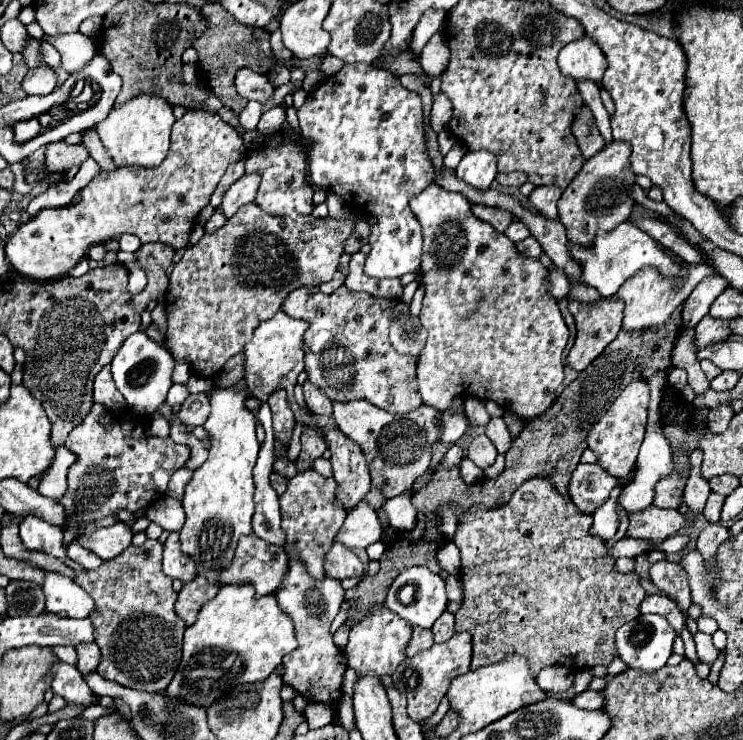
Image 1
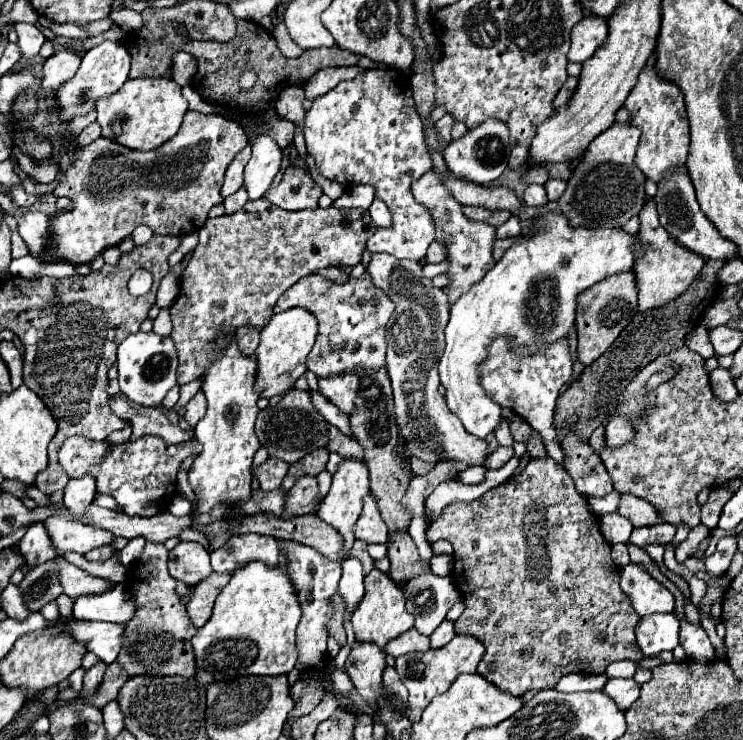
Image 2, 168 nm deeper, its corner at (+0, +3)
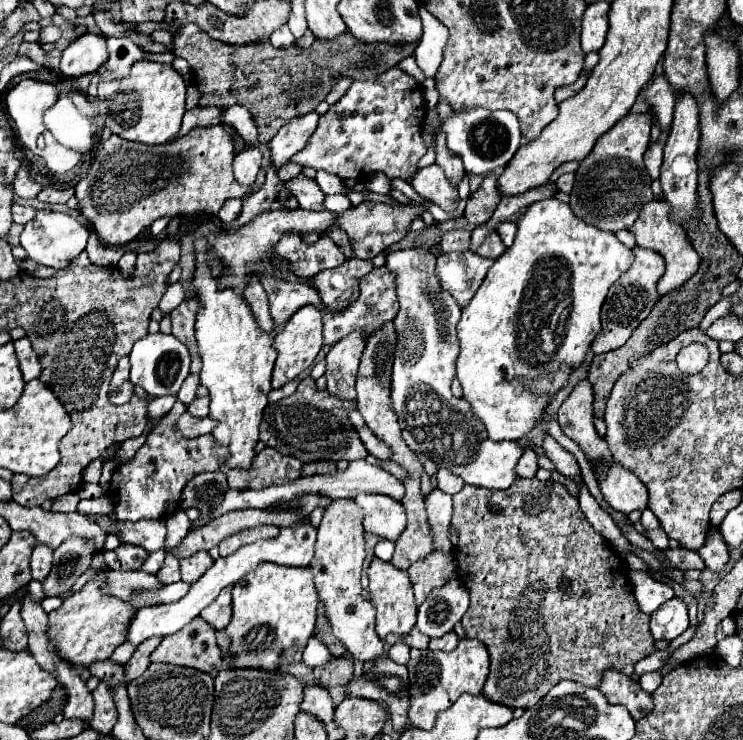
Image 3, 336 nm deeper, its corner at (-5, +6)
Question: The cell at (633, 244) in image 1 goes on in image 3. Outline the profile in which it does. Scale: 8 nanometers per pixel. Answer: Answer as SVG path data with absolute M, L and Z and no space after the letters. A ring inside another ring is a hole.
M556 198L534 202L526 210L518 220L514 244L488 270L474 298L462 308L458 322L460 352L456 356L456 378L462 386L464 400L470 404L470 412L486 426L488 438L518 440L542 418L548 402L528 394L524 388L516 388L512 380L554 372L560 362L576 368L584 360L594 336L602 330L600 308L608 288L632 262L632 248L624 246L612 232L584 224L572 214L568 204Z

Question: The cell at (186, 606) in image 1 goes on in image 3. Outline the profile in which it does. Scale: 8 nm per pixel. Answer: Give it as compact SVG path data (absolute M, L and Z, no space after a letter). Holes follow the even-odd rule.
M232 586L224 588L220 592L220 596L200 612L200 616L208 624L212 624L216 630L222 630L228 624L230 616L232 616L232 602L230 602L232 598L230 598L230 594L232 594Z

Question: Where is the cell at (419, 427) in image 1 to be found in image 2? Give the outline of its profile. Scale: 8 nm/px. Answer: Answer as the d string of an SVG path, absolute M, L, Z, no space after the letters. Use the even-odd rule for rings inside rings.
M343 373L319 379L319 393L347 415L353 411L357 389L359 389L359 377L355 373Z

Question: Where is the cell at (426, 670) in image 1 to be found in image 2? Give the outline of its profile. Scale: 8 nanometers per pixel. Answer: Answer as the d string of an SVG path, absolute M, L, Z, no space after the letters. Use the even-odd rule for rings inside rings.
M455 635L455 639L451 639L445 647L441 649L429 649L425 653L407 653L397 657L397 673L401 675L405 687L409 689L409 719L415 723L421 719L423 709L431 703L431 699L439 693L445 693L453 679L457 679L461 673L475 673L479 661L483 659L483 643L475 641L473 637L467 635Z

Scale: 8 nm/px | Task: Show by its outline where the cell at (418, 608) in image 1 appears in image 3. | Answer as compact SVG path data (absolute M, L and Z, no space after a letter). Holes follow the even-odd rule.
M448 580L444 586L434 588L428 598L418 606L416 628L430 636L438 638L454 628L456 622L468 610L470 596L462 580Z

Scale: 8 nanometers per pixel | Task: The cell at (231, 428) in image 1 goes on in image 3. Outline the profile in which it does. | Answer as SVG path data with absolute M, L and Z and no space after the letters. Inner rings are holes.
M206 240L196 242L196 260L198 270L192 280L194 292L202 304L202 310L196 316L196 344L202 358L200 384L210 392L210 418L218 422L212 430L212 436L218 444L230 450L230 456L222 460L224 466L250 466L256 456L258 444L258 426L266 406L266 396L272 390L270 378L276 360L276 350L272 348L272 334L264 334L246 300L236 296L230 288L218 290L216 278L210 276L208 258L204 250L208 248Z

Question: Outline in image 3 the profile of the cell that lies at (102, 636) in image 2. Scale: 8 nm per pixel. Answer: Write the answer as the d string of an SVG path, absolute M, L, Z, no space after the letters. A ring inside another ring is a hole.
M306 524L304 528L294 528L294 530L284 528L272 540L258 540L254 544L240 548L238 552L234 552L226 558L218 558L214 562L214 566L210 570L206 570L204 576L200 576L200 580L190 584L188 594L184 598L180 598L178 602L160 604L156 608L142 608L132 618L132 622L126 630L126 642L130 642L132 646L138 646L152 636L168 636L172 632L178 632L180 628L184 628L184 624L188 624L192 618L196 618L200 614L200 610L204 610L206 604L210 604L220 594L222 588L236 584L244 574L254 570L260 562L274 562L274 564L282 564L282 566L308 566L314 556L314 542L316 542L316 528Z

